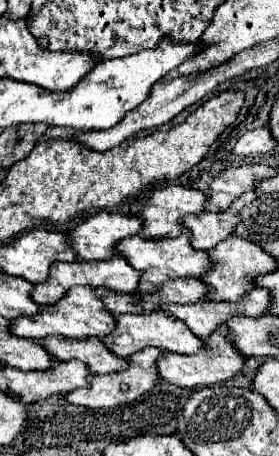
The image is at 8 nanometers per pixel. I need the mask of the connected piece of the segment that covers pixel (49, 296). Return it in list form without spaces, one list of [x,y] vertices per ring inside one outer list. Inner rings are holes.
[[[116,256],[112,260],[106,260],[106,262],[86,262],[86,260],[78,260],[78,262],[54,262],[52,268],[50,268],[50,278],[44,282],[44,284],[38,284],[34,286],[34,292],[32,292],[32,298],[34,302],[38,302],[40,306],[50,306],[54,302],[60,302],[62,296],[66,294],[66,290],[70,290],[72,286],[78,286],[78,284],[84,284],[84,286],[106,286],[114,292],[136,292],[138,288],[138,282],[140,282],[140,276],[138,276],[138,270],[134,270],[124,258]]]

